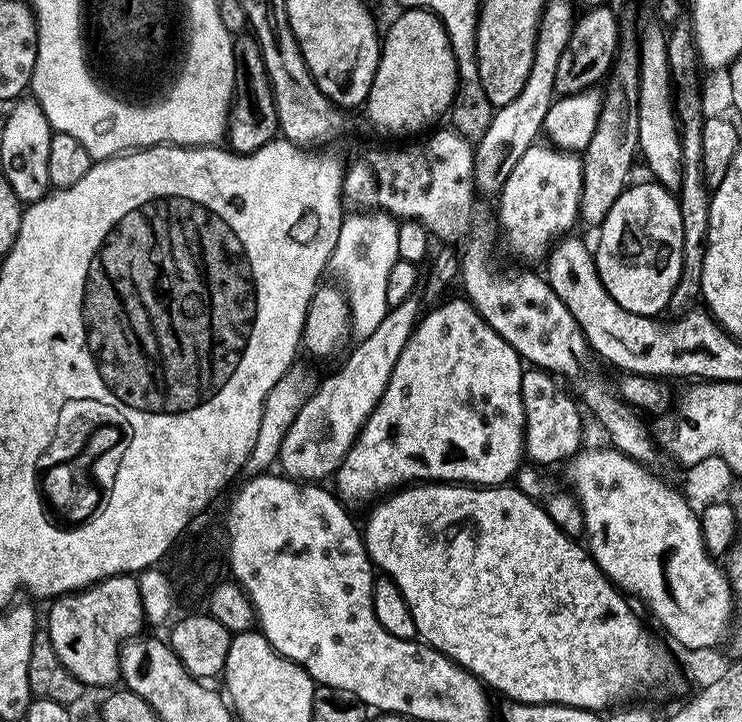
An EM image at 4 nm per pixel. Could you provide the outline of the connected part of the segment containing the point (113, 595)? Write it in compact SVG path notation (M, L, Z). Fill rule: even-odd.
M132 574L108 576L79 592L55 597L51 604L46 631L58 658L62 658L62 666L85 686L115 685L120 680L121 644L139 637L146 628L139 579Z

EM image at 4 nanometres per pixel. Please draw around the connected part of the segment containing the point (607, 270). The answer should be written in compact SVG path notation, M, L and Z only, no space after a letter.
M633 183L625 187L614 206L610 206L610 214L606 214L598 228L600 241L594 244L594 263L602 286L606 286L606 294L610 294L610 298L614 298L622 310L630 310L639 316L659 317L660 311L664 312L668 307L682 270L682 214L679 212L679 199L673 193L660 183L649 183Z

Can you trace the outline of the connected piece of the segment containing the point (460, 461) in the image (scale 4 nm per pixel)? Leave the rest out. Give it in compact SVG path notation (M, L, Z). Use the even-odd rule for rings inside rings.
M445 299L429 307L432 309L429 312L427 309L417 320L405 348L394 364L385 393L374 406L334 473L335 491L341 501L372 502L381 494L391 493L409 482L463 482L469 486L504 486L519 470L520 459L523 461L526 456L524 403L520 393L525 365L514 346L507 344L483 320L467 299L459 299Z

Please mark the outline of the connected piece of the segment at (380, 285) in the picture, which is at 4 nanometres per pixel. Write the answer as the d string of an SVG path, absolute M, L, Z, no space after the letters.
M356 210L356 213L345 215L342 226L338 230L338 242L332 251L330 261L331 271L336 271L335 279L339 281L348 298L348 315L350 317L350 332L357 341L367 338L381 325L382 318L390 305L386 302L386 278L390 278L390 270L394 270L394 262L400 259L398 252L399 223L387 212L379 210Z

